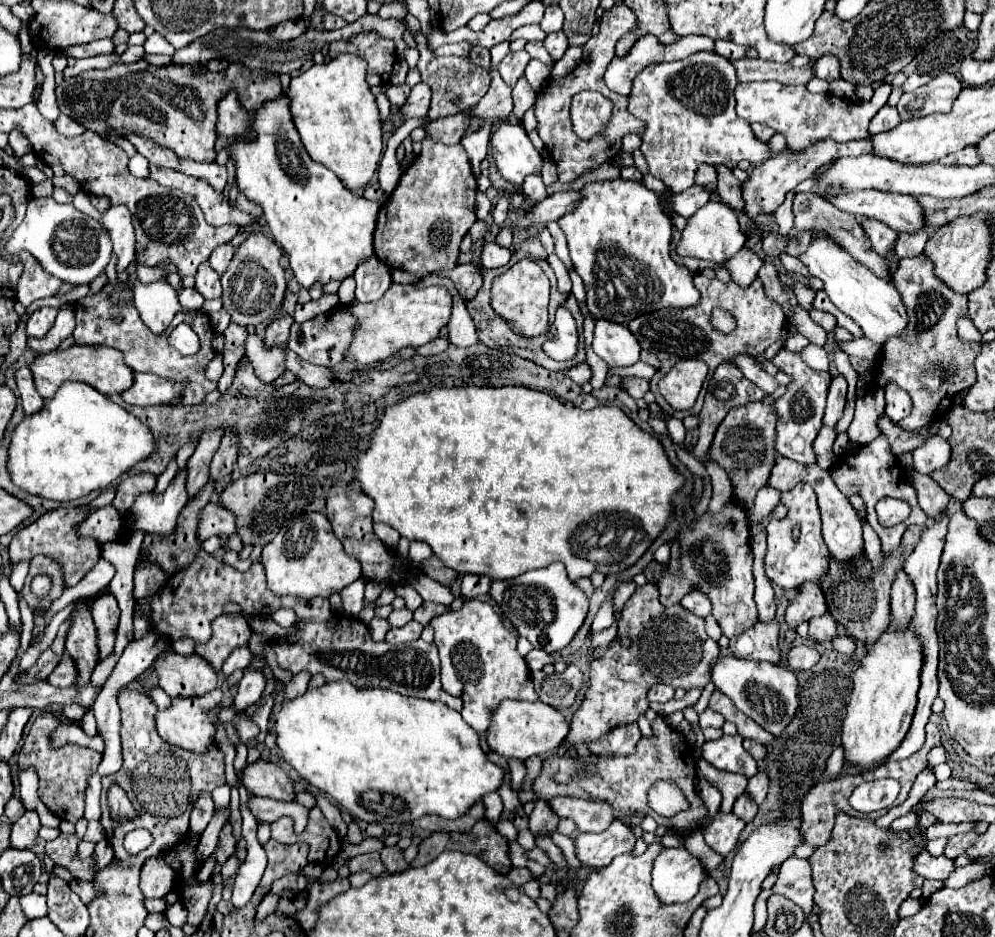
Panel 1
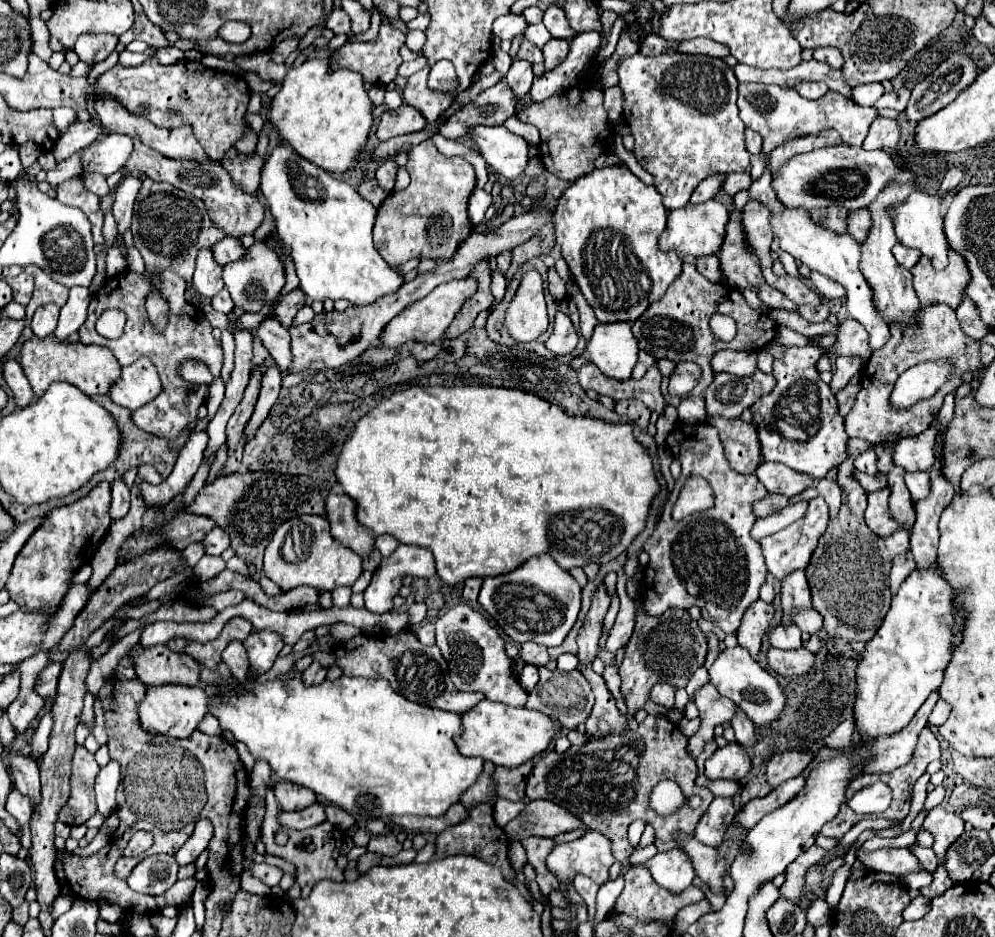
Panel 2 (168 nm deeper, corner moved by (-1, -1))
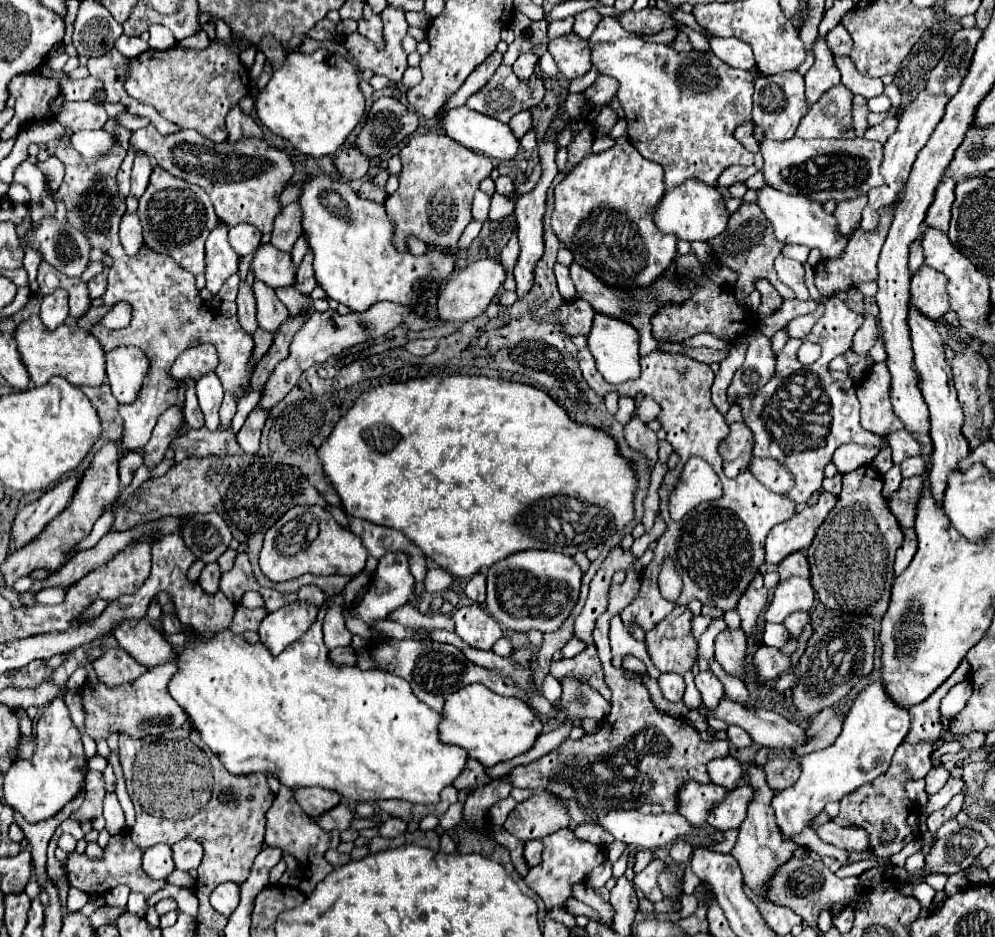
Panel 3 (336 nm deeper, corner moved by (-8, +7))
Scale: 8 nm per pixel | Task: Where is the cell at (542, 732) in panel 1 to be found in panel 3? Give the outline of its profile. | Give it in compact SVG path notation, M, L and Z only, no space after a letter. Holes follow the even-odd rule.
M470 684L446 698L438 732L444 744L456 744L480 764L494 766L530 750L542 732L542 724L528 704L522 704L516 698L498 696L484 684Z

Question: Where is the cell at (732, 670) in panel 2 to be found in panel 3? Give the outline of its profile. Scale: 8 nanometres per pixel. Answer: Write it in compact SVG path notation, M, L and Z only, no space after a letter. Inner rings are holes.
M726 628L716 636L714 646L716 646L716 660L720 662L720 666L728 674L742 678L742 658L746 654L746 634L740 628L736 630Z

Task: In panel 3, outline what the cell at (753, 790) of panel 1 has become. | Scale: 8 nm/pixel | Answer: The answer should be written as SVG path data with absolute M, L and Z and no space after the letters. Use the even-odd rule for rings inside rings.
M826 708L820 714L816 714L806 730L806 734L810 734L810 742L806 742L806 746L802 746L802 750L794 750L794 756L802 758L802 754L806 754L806 752L814 752L814 750L830 746L842 732L844 718L846 718L846 714L840 708Z

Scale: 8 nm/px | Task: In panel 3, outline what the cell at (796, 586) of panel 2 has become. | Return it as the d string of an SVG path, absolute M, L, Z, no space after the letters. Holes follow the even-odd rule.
M794 552L788 558L784 558L778 564L778 572L780 572L780 580L786 580L790 576L802 576L802 578L810 578L808 572L808 562L804 552Z

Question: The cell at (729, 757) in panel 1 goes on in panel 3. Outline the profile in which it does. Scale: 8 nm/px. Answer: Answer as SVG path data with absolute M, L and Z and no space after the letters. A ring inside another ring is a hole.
M732 756L718 758L708 764L708 776L714 784L734 790L742 778L742 764L738 760L734 760Z

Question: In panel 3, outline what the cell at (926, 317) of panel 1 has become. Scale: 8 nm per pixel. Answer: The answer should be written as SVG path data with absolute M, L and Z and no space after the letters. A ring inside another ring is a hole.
M886 362L872 366L872 370L864 378L864 382L858 382L856 394L860 400L860 424L864 430L868 430L872 434L888 434L894 430L902 430L902 422L894 414L890 398L888 398L890 396L890 372L886 370Z

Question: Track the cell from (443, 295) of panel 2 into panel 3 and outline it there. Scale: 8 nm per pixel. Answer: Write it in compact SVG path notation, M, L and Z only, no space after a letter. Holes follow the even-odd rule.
M484 258L472 262L464 270L458 270L454 278L450 278L450 282L442 288L442 298L438 298L438 314L442 314L442 322L466 322L480 316L498 294L504 280L506 268L496 258Z

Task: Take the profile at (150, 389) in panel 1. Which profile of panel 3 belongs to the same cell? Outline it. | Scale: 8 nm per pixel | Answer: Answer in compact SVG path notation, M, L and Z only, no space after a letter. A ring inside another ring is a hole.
M118 346L106 354L106 376L114 398L130 404L138 396L142 378L146 378L148 358L134 346Z

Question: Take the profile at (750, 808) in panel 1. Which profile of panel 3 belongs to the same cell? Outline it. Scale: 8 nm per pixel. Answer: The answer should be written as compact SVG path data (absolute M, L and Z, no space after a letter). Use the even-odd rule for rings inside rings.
M774 758L774 760L766 762L764 770L766 770L770 788L782 790L786 786L792 786L798 780L800 762L796 758Z

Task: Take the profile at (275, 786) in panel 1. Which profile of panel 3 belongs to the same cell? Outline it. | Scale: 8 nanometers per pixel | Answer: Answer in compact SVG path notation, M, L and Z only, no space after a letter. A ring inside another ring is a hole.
M302 788L302 790L296 790L294 796L300 808L312 818L322 816L324 812L332 810L342 802L342 798L336 792L330 792L324 788Z

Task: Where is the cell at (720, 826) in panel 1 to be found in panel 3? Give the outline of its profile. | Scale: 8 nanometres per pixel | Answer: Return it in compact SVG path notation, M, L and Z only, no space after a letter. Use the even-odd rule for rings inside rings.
M686 780L678 788L678 814L682 814L692 826L706 824L706 810L714 806L714 802L722 802L728 790L714 784L700 784L696 780Z

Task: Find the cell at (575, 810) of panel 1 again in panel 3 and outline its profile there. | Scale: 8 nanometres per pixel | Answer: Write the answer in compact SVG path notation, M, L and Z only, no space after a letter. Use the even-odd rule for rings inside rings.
M534 792L528 800L516 804L504 822L504 830L522 842L540 840L566 826L570 826L570 818L550 802L550 792Z

